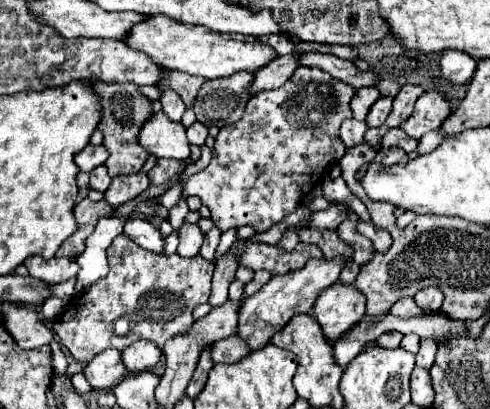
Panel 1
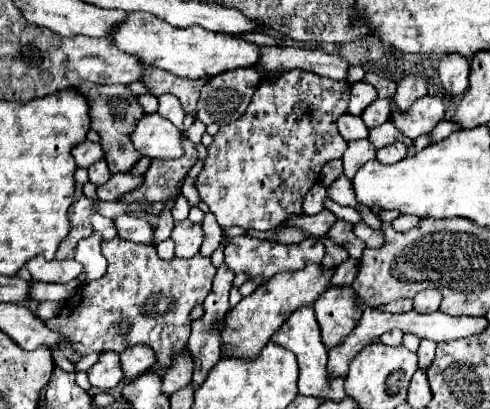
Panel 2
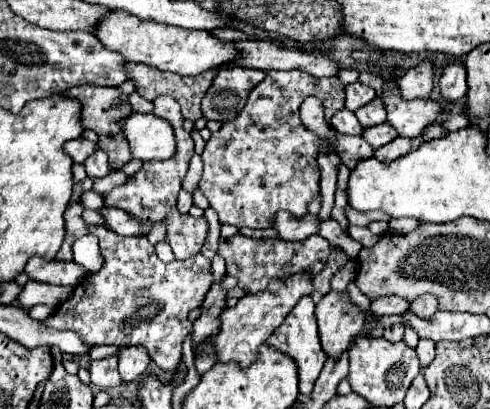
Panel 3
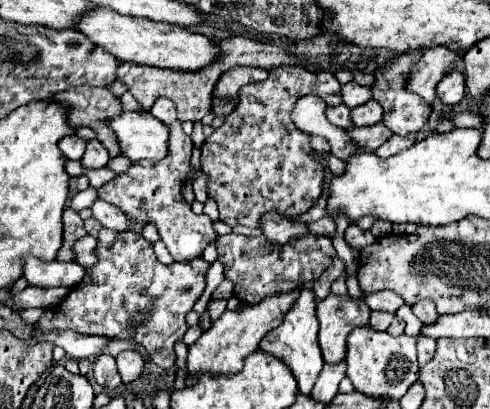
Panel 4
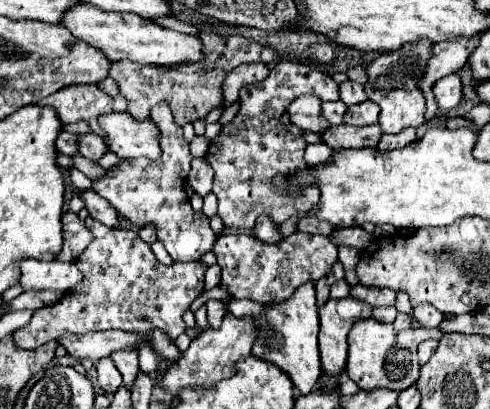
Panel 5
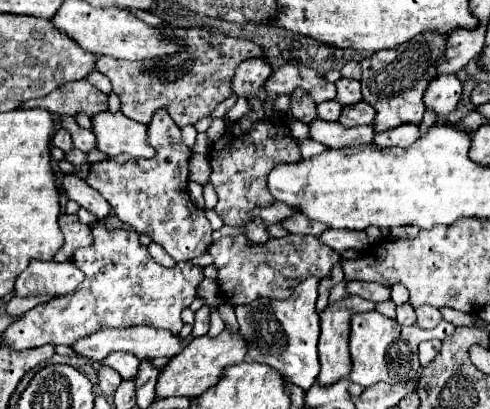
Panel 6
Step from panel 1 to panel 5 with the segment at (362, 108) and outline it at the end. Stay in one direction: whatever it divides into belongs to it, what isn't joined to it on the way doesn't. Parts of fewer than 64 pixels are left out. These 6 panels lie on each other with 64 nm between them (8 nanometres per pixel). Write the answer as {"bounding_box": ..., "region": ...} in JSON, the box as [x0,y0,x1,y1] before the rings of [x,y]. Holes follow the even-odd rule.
{"bounding_box":[340,80,366,106],"region":[[[346,80],[340,84],[340,100],[346,104],[346,106],[354,106],[354,104],[360,104],[366,98],[366,92],[364,92],[364,86],[362,84],[356,84],[352,80]]]}

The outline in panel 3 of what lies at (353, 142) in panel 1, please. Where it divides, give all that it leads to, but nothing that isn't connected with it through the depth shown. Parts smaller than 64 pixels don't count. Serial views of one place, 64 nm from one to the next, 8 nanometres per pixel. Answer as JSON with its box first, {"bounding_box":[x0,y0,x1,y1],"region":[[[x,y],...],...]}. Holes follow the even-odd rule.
{"bounding_box":[332,108,364,136],"region":[[[346,108],[336,112],[336,116],[332,118],[332,126],[340,134],[350,134],[350,136],[362,136],[362,130],[364,130],[358,118],[354,116],[354,112],[348,112]]]}

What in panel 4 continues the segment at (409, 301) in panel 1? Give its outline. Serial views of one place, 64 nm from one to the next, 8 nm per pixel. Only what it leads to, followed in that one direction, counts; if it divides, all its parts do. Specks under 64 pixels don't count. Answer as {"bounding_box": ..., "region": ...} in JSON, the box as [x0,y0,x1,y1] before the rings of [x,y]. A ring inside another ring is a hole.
{"bounding_box":[364,292,404,314],"region":[[[376,292],[376,294],[366,294],[364,302],[370,306],[370,310],[378,310],[378,312],[390,312],[396,314],[396,310],[404,304],[404,300],[400,296],[396,296],[396,292]]]}

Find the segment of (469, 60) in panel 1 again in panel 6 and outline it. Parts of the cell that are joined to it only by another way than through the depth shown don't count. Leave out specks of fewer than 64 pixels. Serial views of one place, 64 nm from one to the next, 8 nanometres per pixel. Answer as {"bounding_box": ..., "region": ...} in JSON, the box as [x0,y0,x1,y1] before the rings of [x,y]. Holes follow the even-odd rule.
{"bounding_box":[424,74,462,114],"region":[[[442,74],[428,84],[424,94],[426,108],[434,110],[436,114],[450,114],[456,110],[462,96],[462,84],[454,74]]]}

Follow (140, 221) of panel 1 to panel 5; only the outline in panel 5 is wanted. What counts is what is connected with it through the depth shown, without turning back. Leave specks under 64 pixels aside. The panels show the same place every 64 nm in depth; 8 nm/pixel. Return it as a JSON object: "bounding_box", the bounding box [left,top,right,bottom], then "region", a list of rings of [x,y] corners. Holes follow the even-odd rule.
{"bounding_box":[76,190,118,228],"region":[[[76,190],[76,194],[80,194],[86,202],[86,210],[90,212],[90,216],[98,222],[102,222],[108,228],[116,228],[118,226],[118,212],[116,208],[112,208],[112,204],[108,204],[108,200],[104,200],[102,196],[96,196],[96,192],[92,190]]]}

